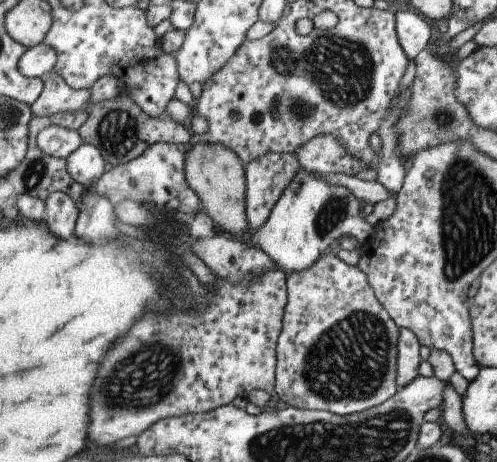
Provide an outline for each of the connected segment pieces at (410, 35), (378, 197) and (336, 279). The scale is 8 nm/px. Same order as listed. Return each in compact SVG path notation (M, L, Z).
M415 10L395 13L395 29L398 42L409 60L415 59L430 42L430 26L428 20Z
M327 173L324 176L324 180L329 184L339 184L343 187L347 187L350 192L356 192L356 196L360 196L360 199L364 200L366 203L372 203L373 205L376 202L397 196L397 194L390 194L377 180L364 181L356 176L347 176L344 173Z
M336 252L328 253L319 259L314 267L304 272L288 272L289 280L289 303L286 316L284 316L284 330L279 342L279 366L277 367L277 388L276 396L281 397L289 406L308 410L323 410L335 413L338 416L348 416L366 411L369 408L382 404L391 396L396 394L396 369L397 369L397 342L399 339L400 328L390 318L386 309L376 298L374 286L370 283L368 276L357 266L346 264L340 260Z

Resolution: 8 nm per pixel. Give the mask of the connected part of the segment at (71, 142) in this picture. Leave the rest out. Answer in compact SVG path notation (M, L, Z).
M62 124L44 129L39 134L39 144L50 156L69 159L84 143L78 129L64 127Z

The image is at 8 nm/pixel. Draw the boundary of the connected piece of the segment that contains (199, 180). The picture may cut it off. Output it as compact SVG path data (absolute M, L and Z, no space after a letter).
M200 141L188 152L187 177L192 188L198 192L203 206L216 220L220 229L241 238L250 230L247 205L247 165L226 144L210 144Z

